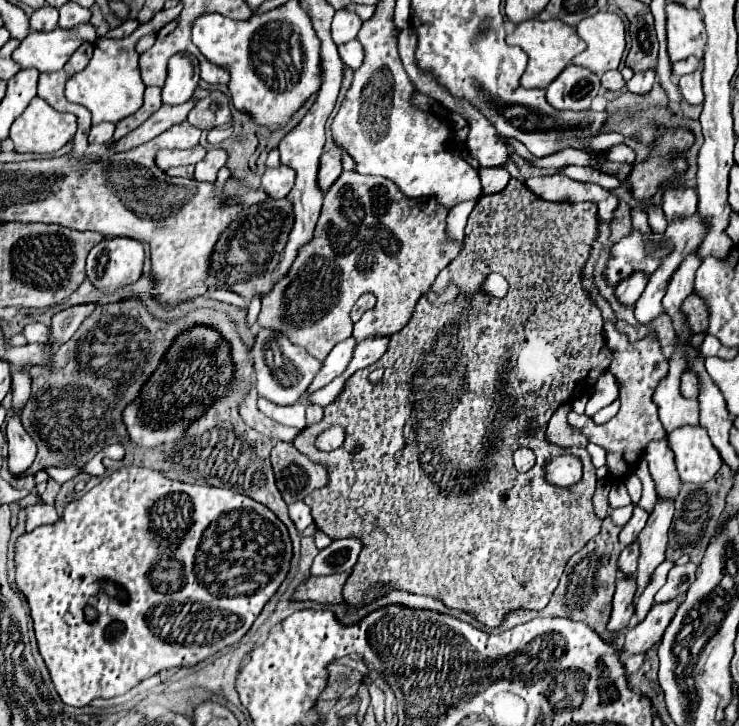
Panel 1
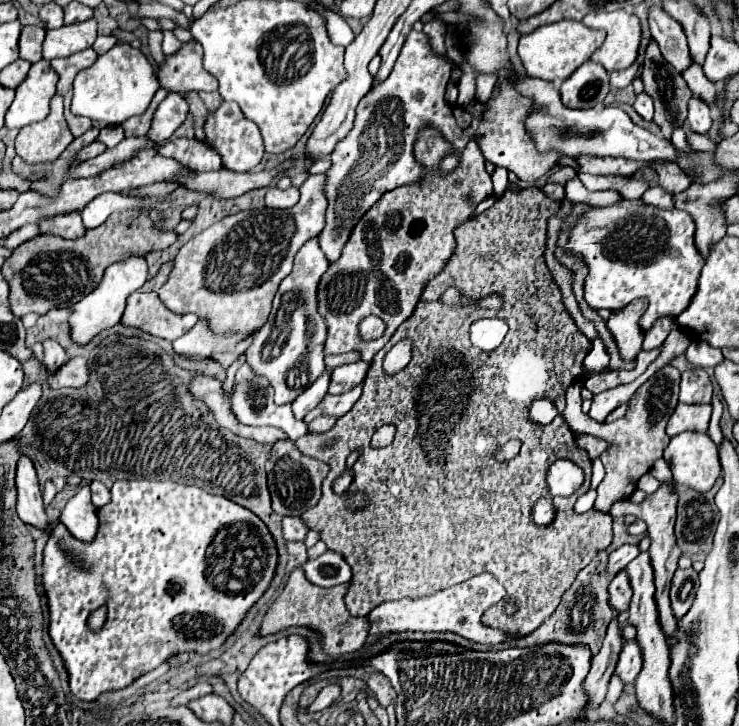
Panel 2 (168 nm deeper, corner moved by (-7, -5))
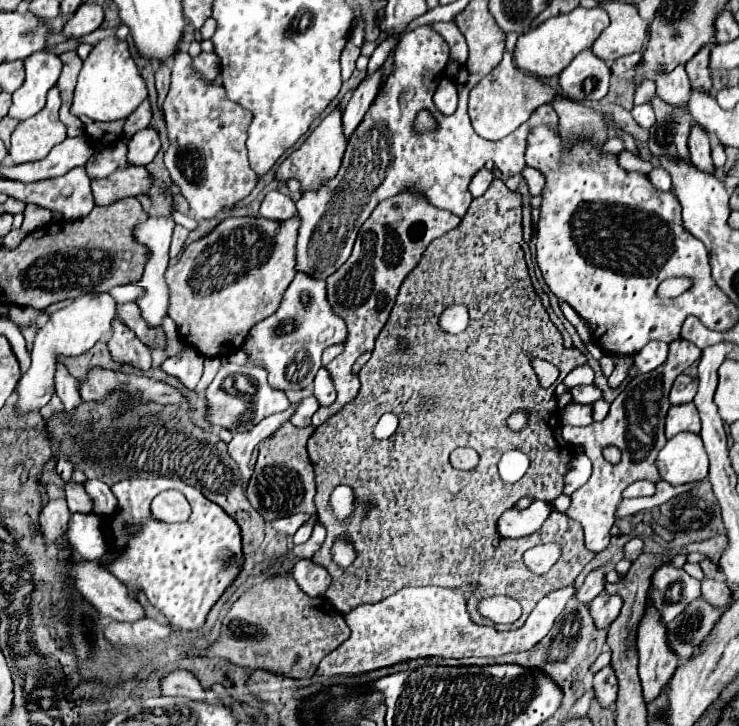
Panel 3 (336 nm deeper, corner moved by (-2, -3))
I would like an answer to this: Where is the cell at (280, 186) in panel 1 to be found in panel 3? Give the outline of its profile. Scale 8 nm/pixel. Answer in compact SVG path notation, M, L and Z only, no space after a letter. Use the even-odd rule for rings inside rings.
M279 190L267 192L261 202L261 208L259 208L259 216L273 218L273 220L291 218L295 212L297 212L295 202L287 194L281 194Z

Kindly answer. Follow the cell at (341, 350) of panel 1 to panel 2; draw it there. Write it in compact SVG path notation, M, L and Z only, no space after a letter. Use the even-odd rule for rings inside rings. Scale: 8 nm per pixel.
M326 370L306 392L302 392L294 402L292 402L292 412L294 412L294 418L296 420L302 420L312 408L316 408L320 404L320 400L326 396L326 390L328 390L328 382L330 382L330 376L328 376L330 370Z

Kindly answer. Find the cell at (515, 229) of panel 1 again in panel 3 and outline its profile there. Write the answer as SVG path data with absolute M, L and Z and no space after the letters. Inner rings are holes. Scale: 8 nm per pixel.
M495 178L489 190L475 198L463 216L461 224L429 244L417 270L409 274L405 286L401 286L397 304L381 334L377 336L375 350L371 352L369 362L359 372L361 390L353 402L339 410L325 424L315 428L309 438L309 456L315 466L317 480L317 520L327 528L327 538L323 546L315 552L313 562L325 566L333 578L325 598L341 614L349 614L361 604L375 604L405 586L461 586L469 578L481 582L481 590L469 598L471 618L477 624L493 626L497 630L521 628L531 614L533 606L551 590L571 586L583 566L595 558L595 552L587 550L583 542L583 530L577 520L567 518L553 508L545 524L531 536L525 538L503 538L497 530L497 520L503 512L513 508L523 496L545 500L553 504L557 496L563 494L565 474L571 468L573 446L567 444L561 436L561 422L557 416L557 398L555 386L541 388L539 378L531 366L535 358L547 360L561 368L561 378L569 374L575 364L585 362L585 354L577 348L565 348L563 338L555 324L549 320L547 310L541 304L539 294L535 292L523 252L523 196L509 190L503 180ZM461 304L471 312L471 322L467 332L449 334L439 326L439 316L445 308ZM407 338L409 350L405 354L395 352L395 340ZM519 408L531 408L529 428L521 432L511 432L507 428L507 416ZM383 412L391 412L399 418L399 428L389 440L377 440L373 434L375 422L379 422ZM469 446L479 452L481 464L475 470L463 472L455 470L449 462L449 454L459 448ZM507 450L521 450L529 456L531 466L527 474L515 482L507 484L501 480L497 462ZM337 484L347 484L355 490L357 508L353 516L345 522L339 522L329 506L329 494ZM339 534L347 534L357 548L357 560L341 568L331 558L331 544ZM545 542L557 542L563 550L561 558L555 562L553 570L547 574L531 572L523 562L523 552ZM505 594L523 606L523 614L517 622L501 626L477 612L483 596Z

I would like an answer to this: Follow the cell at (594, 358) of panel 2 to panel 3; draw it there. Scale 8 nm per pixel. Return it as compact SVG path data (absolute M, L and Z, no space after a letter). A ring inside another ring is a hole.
M585 362L585 364L573 368L573 372L567 374L565 380L563 380L563 384L567 388L573 388L573 386L579 386L579 384L589 384L593 380L595 380L595 370Z

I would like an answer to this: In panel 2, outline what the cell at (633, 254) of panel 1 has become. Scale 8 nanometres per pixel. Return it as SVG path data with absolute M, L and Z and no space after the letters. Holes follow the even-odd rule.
M622 198L610 206L592 206L580 214L568 234L564 252L580 258L588 268L584 280L584 300L594 310L622 310L636 298L648 300L648 310L638 326L648 332L658 318L676 318L690 304L704 256L694 244L694 220L684 210L660 210L642 198Z

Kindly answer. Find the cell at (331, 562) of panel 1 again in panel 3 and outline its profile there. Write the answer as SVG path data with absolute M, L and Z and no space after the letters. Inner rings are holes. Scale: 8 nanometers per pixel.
M299 560L291 570L293 578L301 586L301 590L309 596L323 596L331 584L331 576L327 568L315 564L313 560Z

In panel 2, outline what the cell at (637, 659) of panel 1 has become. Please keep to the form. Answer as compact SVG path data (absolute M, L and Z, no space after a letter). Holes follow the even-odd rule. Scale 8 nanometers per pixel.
M615 675L615 679L610 679L605 700L614 704L620 697L623 688L624 685L622 685L620 678Z

